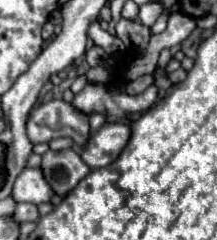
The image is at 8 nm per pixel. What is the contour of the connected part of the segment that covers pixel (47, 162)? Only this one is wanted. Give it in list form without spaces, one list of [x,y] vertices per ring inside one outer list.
[[[73,149],[47,151],[43,155],[41,167],[45,171],[45,179],[59,195],[69,193],[91,171],[91,167],[85,165],[85,161],[81,161],[81,155]]]

